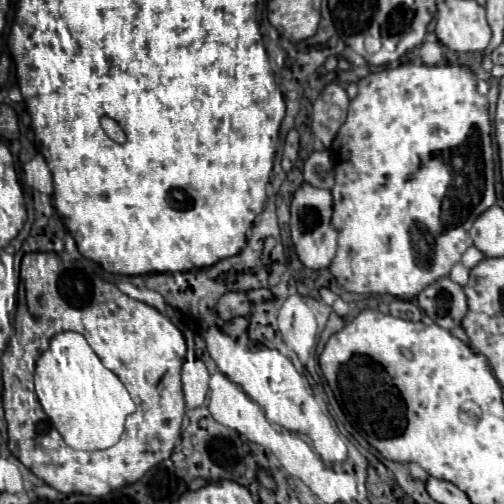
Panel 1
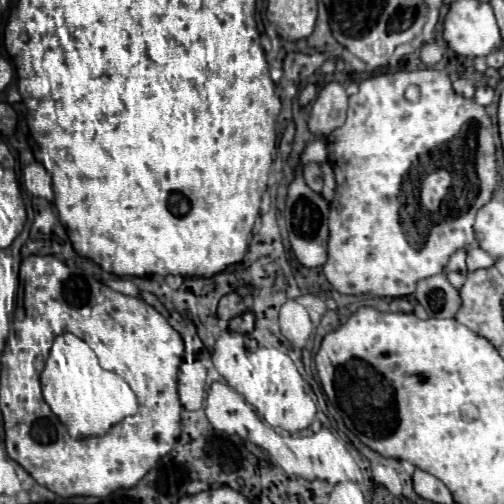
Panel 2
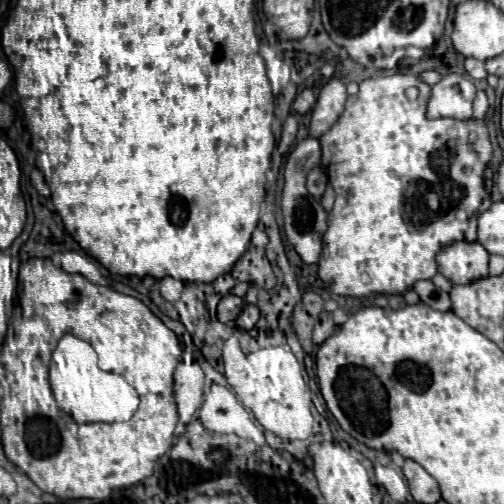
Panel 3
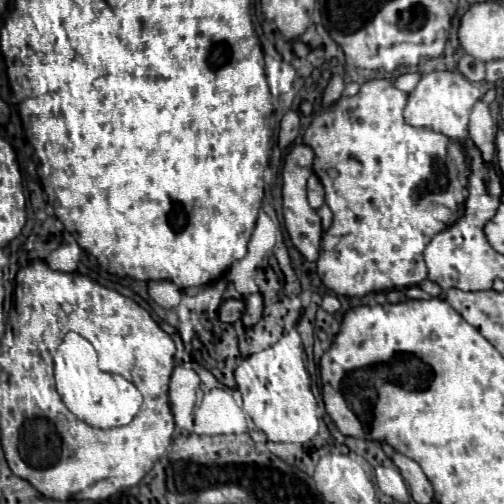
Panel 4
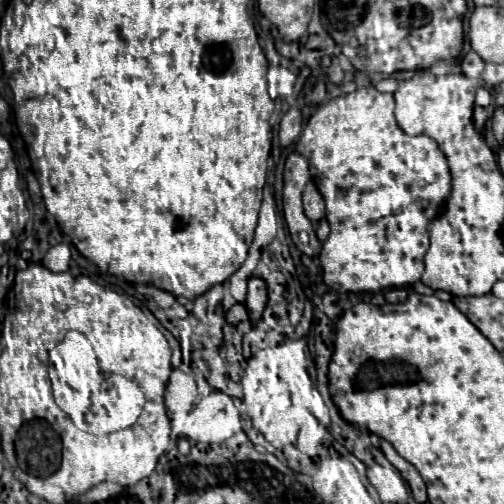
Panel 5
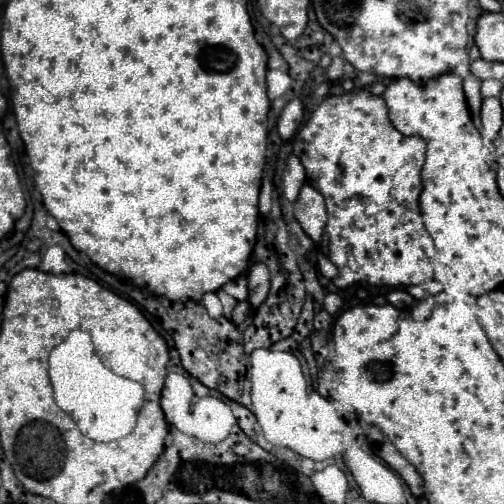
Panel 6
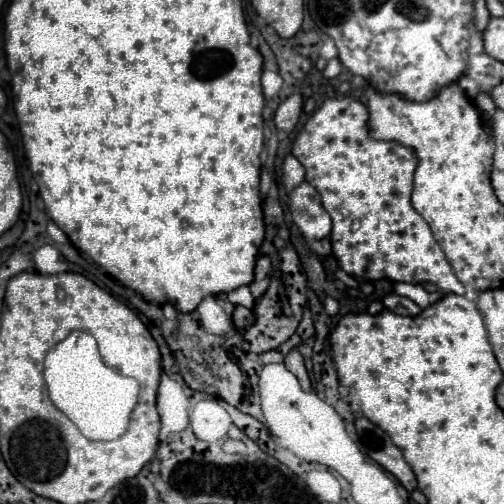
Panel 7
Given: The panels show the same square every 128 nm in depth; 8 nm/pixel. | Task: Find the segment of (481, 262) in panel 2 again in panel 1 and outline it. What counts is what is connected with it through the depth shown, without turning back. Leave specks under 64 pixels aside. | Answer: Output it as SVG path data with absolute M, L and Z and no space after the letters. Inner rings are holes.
M470 246L470 248L464 252L464 256L462 256L460 262L462 262L466 268L474 268L482 258L484 258L484 254L482 254L476 246Z

